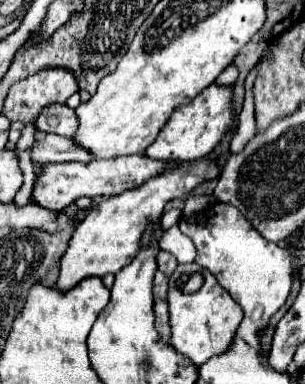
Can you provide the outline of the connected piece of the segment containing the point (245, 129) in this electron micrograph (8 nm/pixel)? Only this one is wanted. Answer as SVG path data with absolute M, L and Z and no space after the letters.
M258 65L247 75L245 80L245 100L242 110L239 114L239 125L236 134L230 143L230 152L239 153L245 147L245 144L256 133L256 122L254 112L253 84L257 76Z

